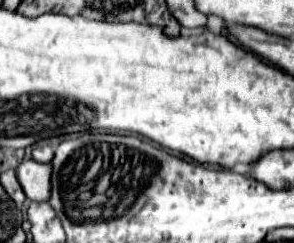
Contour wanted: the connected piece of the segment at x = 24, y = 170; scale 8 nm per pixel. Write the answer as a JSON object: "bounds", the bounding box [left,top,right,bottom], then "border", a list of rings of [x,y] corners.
{"bounds":[17,160,51,202],"border":[[[23,160],[17,166],[17,178],[33,202],[47,202],[51,196],[51,164]]]}

